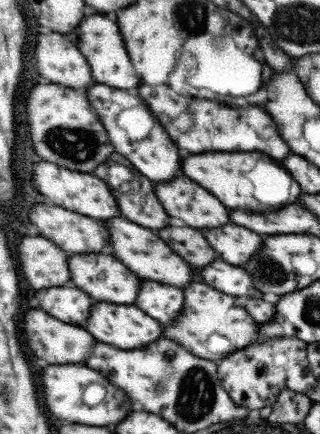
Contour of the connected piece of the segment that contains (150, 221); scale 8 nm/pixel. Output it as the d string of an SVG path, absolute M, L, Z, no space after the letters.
M144 178L142 180L142 190L132 192L132 194L120 194L118 190L110 188L110 194L116 200L118 210L130 220L136 222L138 226L144 228L164 228L168 226L168 216L164 214L162 206L158 204L150 182Z

